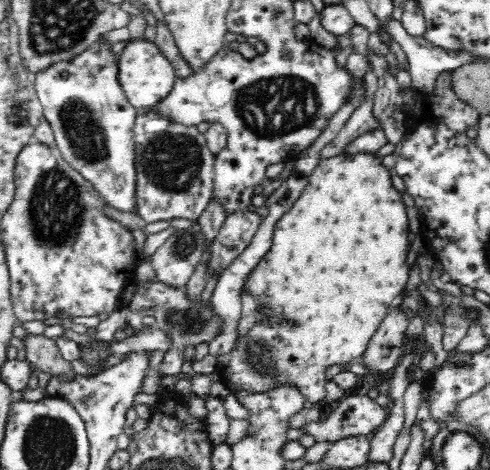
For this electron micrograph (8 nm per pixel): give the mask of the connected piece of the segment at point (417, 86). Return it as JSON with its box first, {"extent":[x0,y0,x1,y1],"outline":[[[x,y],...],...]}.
{"extent":[389,20,471,92],"outline":[[[399,20],[391,21],[389,30],[401,42],[409,61],[412,87],[416,91],[428,92],[433,85],[434,75],[439,70],[455,70],[463,64],[471,63],[466,53],[447,53],[441,47],[424,39],[413,39]]]}

